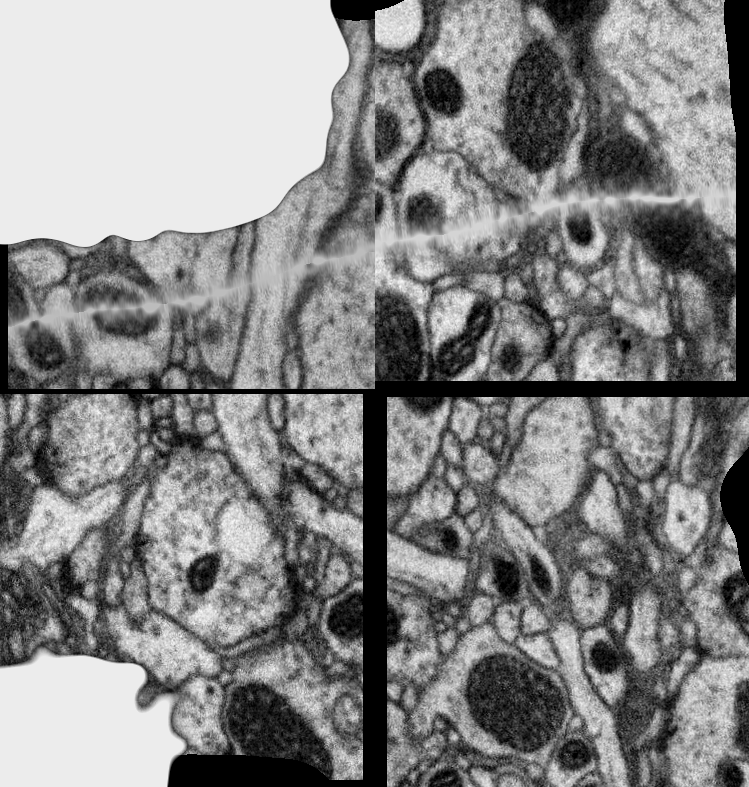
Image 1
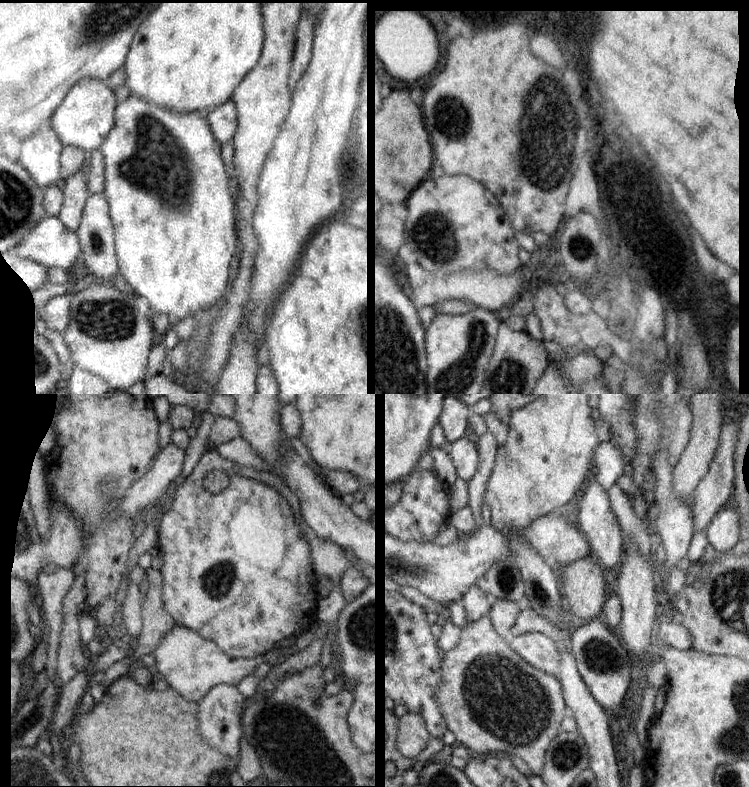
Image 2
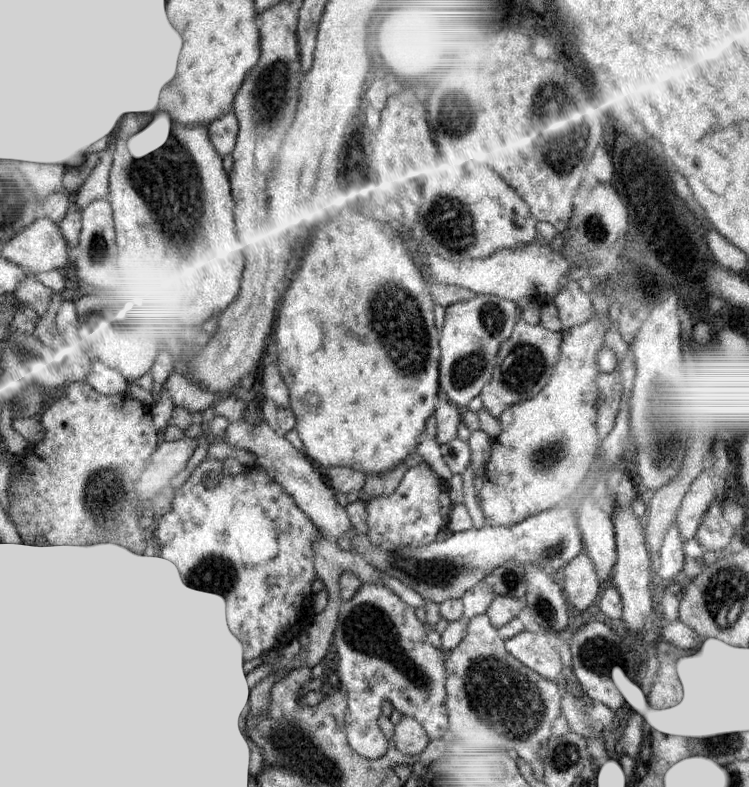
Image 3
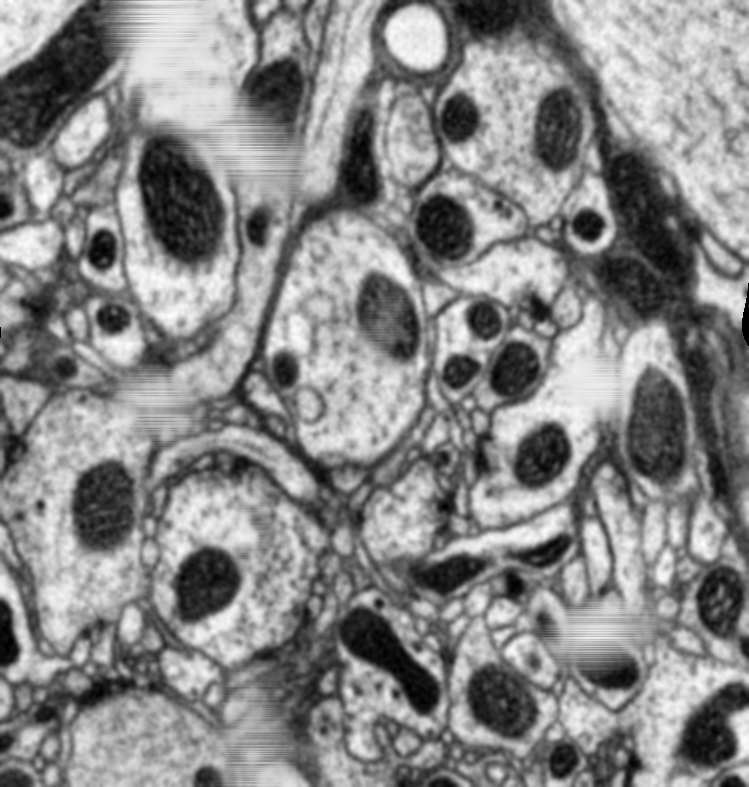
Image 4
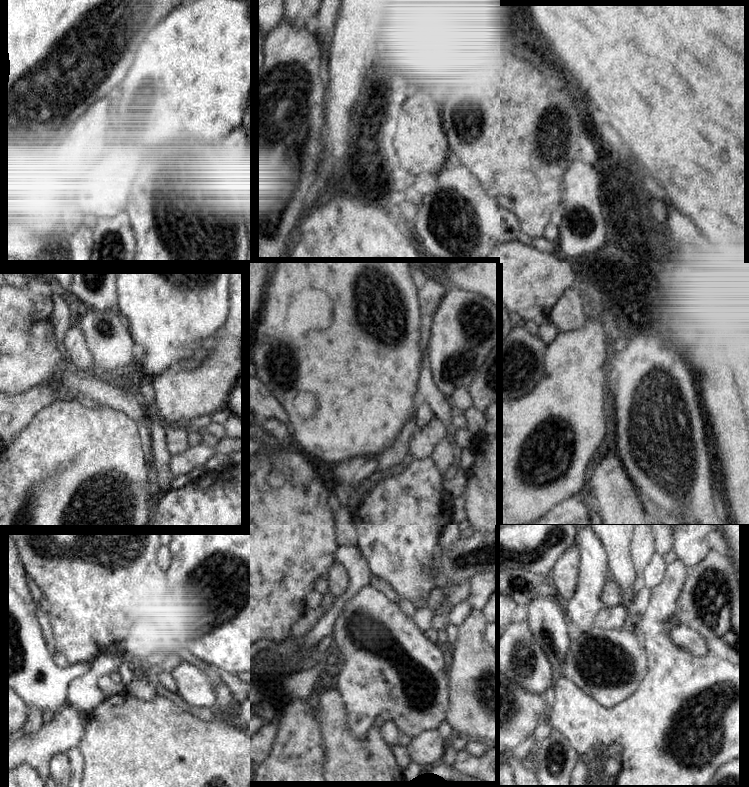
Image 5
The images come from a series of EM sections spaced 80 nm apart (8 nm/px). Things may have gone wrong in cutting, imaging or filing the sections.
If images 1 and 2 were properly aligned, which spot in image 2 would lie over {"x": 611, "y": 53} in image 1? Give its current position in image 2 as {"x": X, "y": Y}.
{"x": 620, "y": 75}

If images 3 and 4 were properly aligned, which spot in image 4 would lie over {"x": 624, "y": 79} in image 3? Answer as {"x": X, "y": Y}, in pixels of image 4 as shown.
{"x": 628, "y": 73}

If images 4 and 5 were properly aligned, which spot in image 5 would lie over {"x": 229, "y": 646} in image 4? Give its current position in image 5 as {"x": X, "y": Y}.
{"x": 238, "y": 656}

